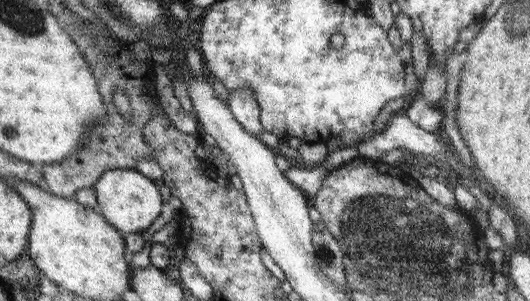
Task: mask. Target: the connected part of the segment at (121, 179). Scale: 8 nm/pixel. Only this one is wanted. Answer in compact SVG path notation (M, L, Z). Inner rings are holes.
M108 170L100 176L93 189L98 199L97 210L124 235L142 233L148 229L160 217L160 209L164 205L164 199L160 197L160 191L154 185L154 180L148 179L138 170Z

